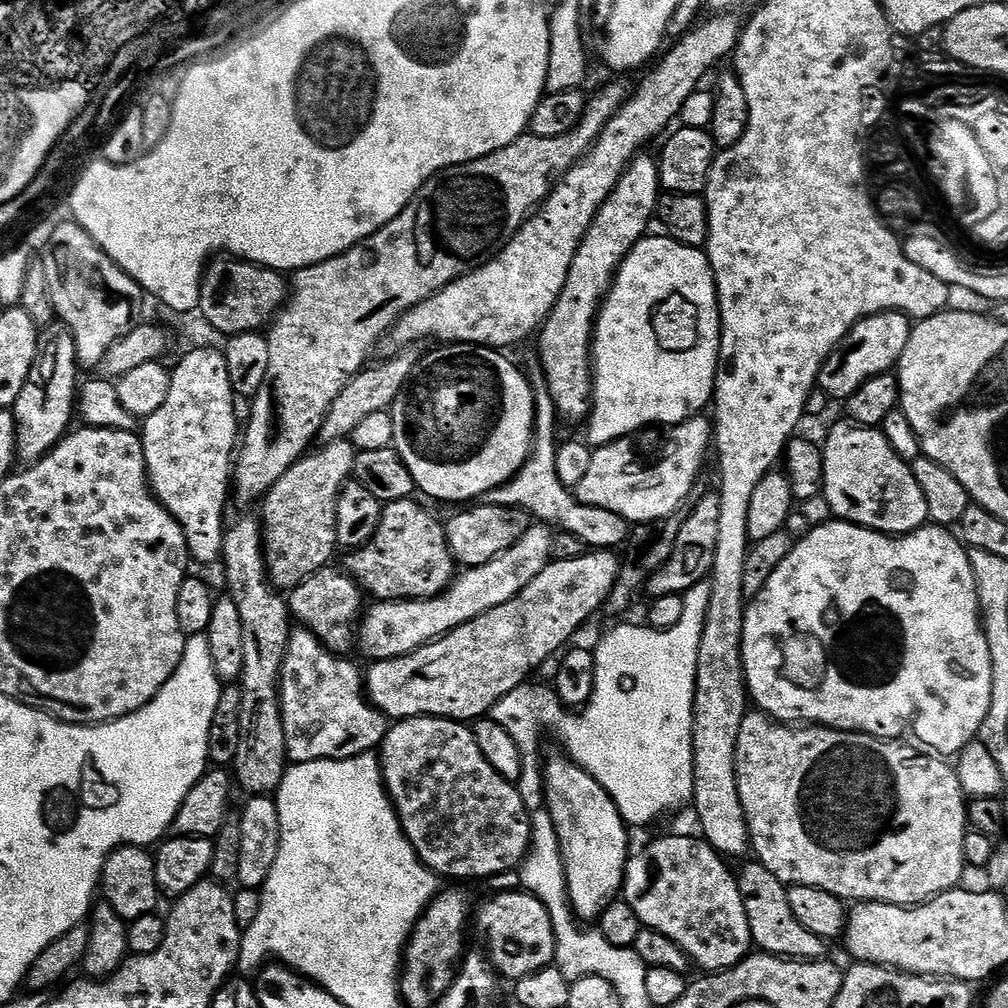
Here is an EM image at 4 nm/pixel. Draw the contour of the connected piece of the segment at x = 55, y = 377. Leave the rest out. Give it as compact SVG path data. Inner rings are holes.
M53 322L39 333L40 348L36 351L34 366L30 366L30 374L26 378L26 386L22 386L22 394L18 394L16 403L10 411L16 420L15 459L24 460L25 465L35 464L49 452L62 437L68 435L72 424L72 412L78 408L78 381L76 382L76 343L66 325Z

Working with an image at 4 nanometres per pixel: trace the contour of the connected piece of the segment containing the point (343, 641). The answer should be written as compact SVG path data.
M329 566L310 574L298 587L291 589L286 596L291 619L320 639L324 647L344 658L354 648L358 632L354 622L359 621L365 607L365 593L359 584L340 566Z

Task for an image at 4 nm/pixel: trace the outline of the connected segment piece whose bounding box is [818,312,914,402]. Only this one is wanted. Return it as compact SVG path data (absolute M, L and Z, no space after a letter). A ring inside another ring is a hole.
M880 312L877 316L866 316L852 325L850 331L840 339L838 347L824 359L820 368L818 386L833 401L847 401L858 386L870 382L870 378L891 373L902 358L902 350L906 350L906 342L910 338L913 321L903 312Z

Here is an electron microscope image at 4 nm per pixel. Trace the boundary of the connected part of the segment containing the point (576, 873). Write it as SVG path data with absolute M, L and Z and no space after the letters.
M567 755L552 756L542 764L544 804L554 818L554 826L564 855L568 902L577 921L599 921L612 900L624 887L624 867L628 864L629 825L624 823L608 791L585 768Z

